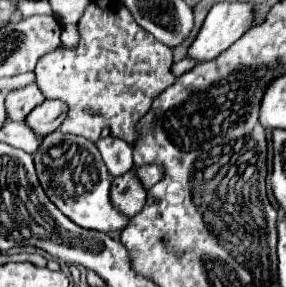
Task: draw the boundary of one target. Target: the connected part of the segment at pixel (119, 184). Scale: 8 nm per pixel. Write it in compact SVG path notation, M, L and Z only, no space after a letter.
M125 173L117 179L113 179L111 203L119 213L125 213L125 217L133 217L135 213L139 213L143 209L145 193L147 191L133 177L133 173Z

